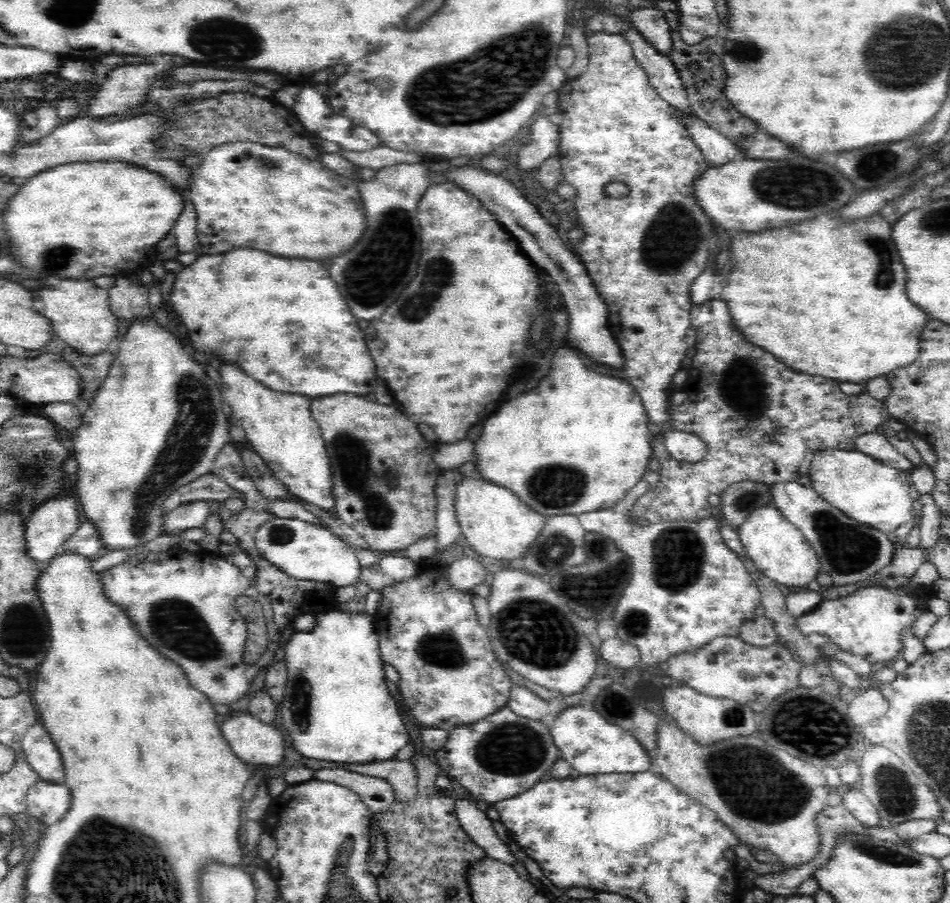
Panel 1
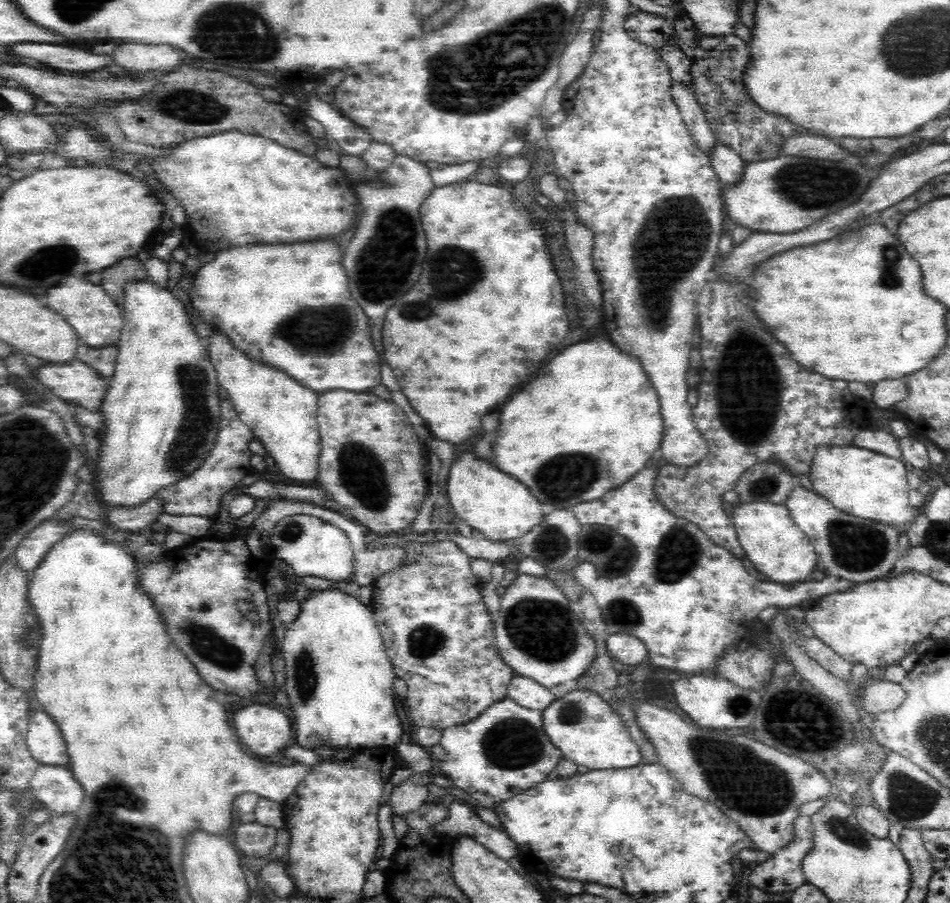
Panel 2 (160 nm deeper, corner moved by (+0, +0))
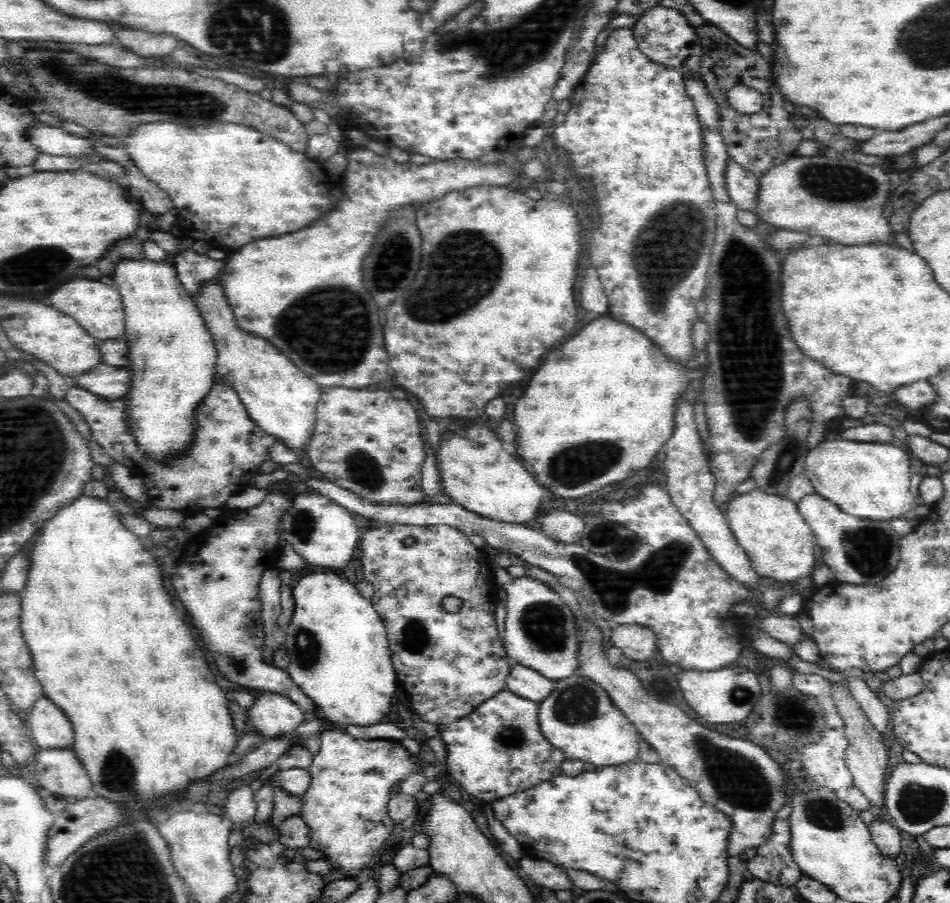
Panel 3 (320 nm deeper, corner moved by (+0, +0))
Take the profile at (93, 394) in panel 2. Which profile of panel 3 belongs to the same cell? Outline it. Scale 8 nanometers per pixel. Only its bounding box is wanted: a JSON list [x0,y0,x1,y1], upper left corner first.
[76,362,130,400]

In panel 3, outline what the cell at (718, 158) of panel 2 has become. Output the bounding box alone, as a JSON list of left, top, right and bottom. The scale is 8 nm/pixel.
[726,158,759,212]

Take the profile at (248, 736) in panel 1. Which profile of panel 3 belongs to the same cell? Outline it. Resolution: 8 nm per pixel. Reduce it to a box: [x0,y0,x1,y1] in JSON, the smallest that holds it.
[248,694,306,739]

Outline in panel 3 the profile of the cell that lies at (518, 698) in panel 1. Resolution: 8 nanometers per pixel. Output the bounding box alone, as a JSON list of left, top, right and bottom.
[506,664,556,702]

